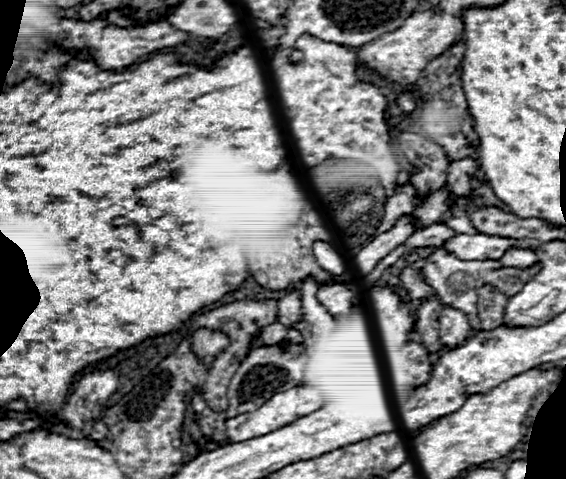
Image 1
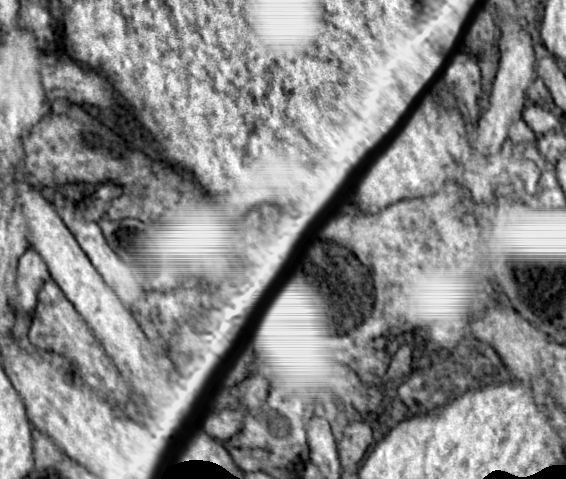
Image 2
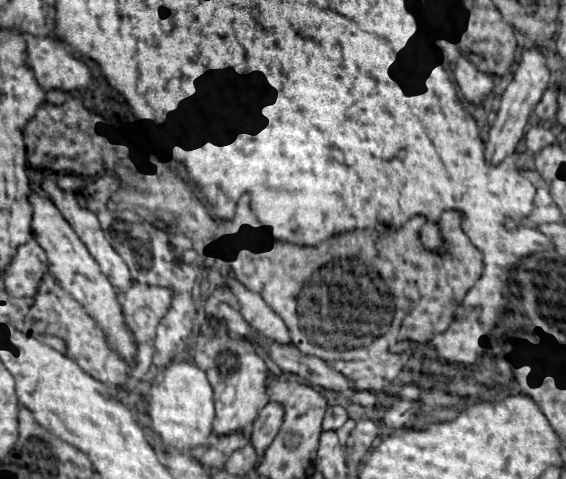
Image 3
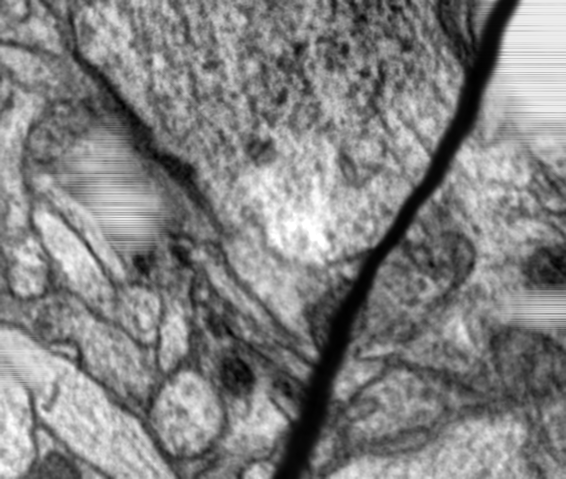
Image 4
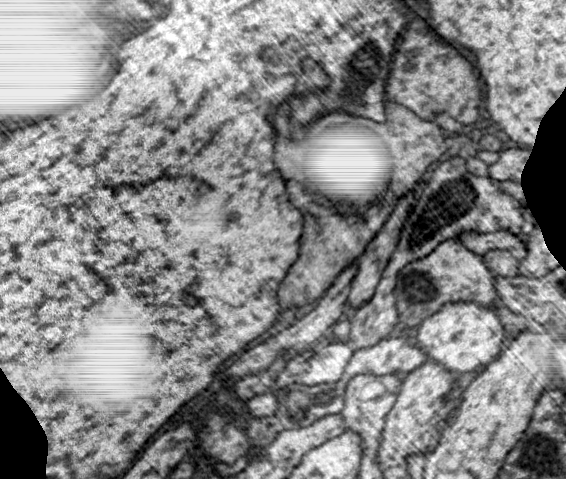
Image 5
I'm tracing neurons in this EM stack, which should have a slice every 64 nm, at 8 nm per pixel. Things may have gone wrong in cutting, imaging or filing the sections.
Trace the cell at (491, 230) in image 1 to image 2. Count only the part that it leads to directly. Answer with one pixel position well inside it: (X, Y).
(355, 442)

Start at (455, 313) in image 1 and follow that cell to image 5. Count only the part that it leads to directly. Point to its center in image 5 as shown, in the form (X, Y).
(501, 262)

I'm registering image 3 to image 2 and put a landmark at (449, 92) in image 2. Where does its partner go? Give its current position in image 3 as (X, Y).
(459, 104)

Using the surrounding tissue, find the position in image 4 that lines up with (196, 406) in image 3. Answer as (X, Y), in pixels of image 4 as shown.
(205, 409)

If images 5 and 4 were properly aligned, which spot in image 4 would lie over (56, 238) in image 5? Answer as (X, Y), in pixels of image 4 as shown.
(335, 16)

